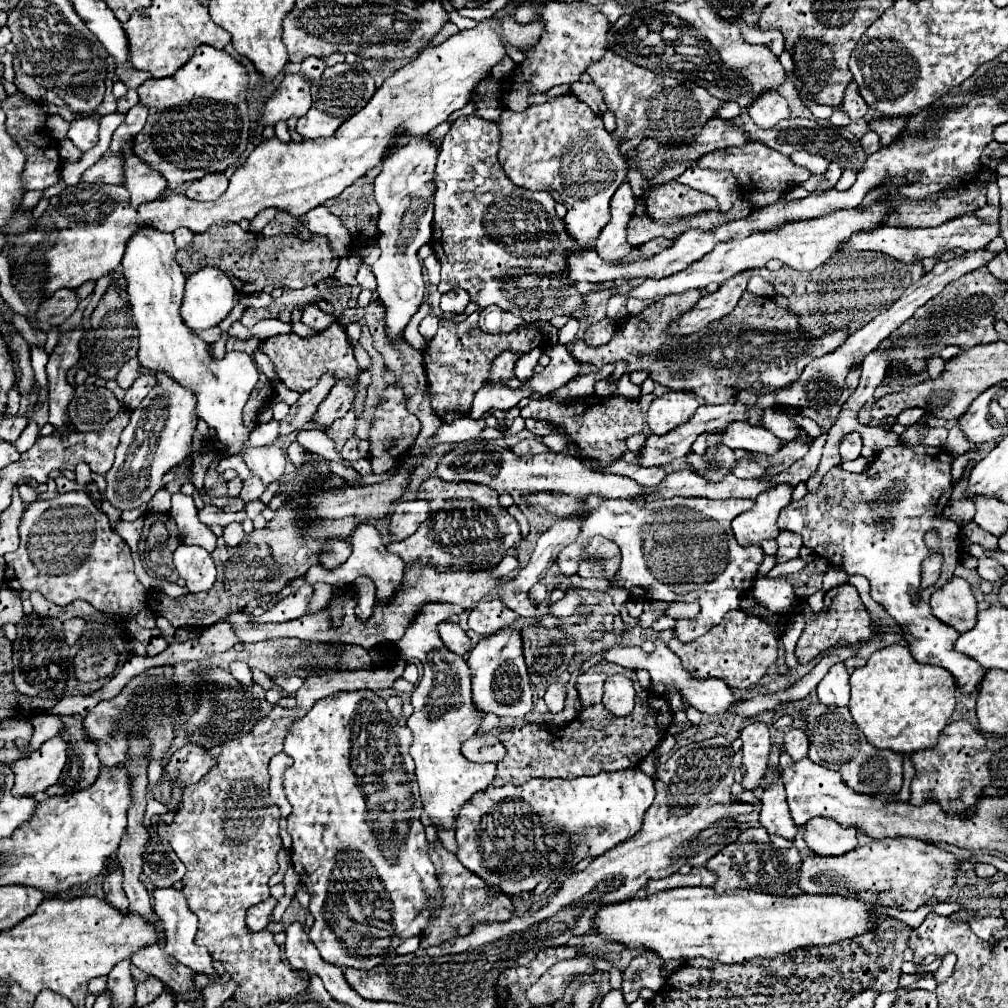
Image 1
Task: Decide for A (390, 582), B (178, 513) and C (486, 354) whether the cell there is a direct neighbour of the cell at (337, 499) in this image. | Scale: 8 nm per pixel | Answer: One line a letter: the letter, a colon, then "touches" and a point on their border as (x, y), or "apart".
A: touches (357, 525)
B: touches (215, 545)
C: touches (432, 407)

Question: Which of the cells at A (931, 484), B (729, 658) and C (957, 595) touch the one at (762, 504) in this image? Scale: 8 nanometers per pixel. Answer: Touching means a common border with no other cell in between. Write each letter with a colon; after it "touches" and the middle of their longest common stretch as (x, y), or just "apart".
A: touches (778, 516)
B: apart
C: apart

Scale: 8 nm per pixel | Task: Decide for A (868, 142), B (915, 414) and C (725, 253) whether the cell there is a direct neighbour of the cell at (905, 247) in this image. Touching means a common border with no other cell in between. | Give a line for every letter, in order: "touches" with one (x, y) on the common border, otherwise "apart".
A: apart
B: apart
C: touches (859, 232)

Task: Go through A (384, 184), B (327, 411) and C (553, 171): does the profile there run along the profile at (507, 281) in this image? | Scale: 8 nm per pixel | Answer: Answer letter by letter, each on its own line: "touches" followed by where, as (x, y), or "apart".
A: touches (434, 194)
B: apart
C: touches (510, 179)

